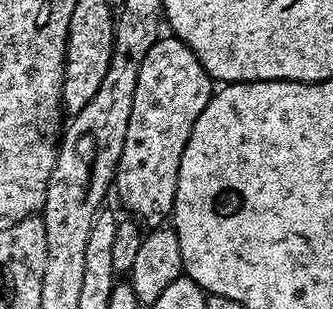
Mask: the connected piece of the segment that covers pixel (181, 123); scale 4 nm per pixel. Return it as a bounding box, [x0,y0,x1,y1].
[113,35,216,227]

